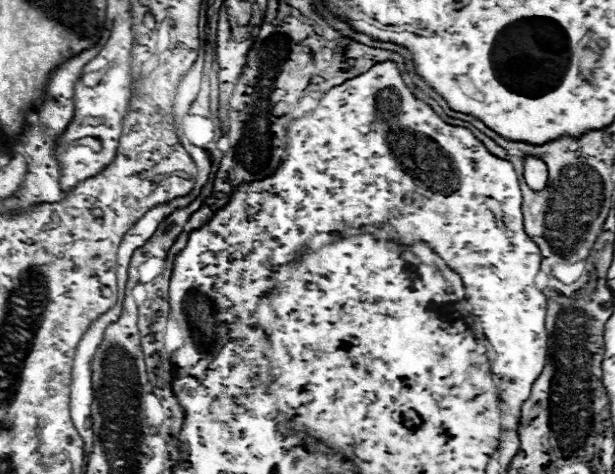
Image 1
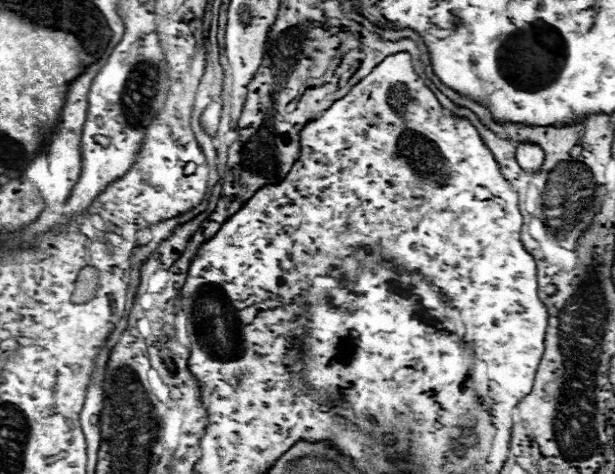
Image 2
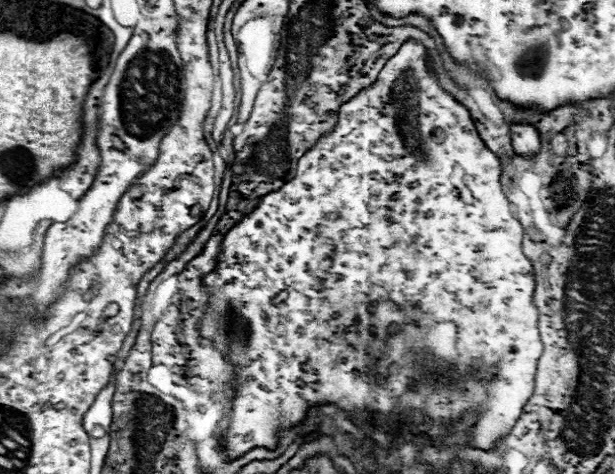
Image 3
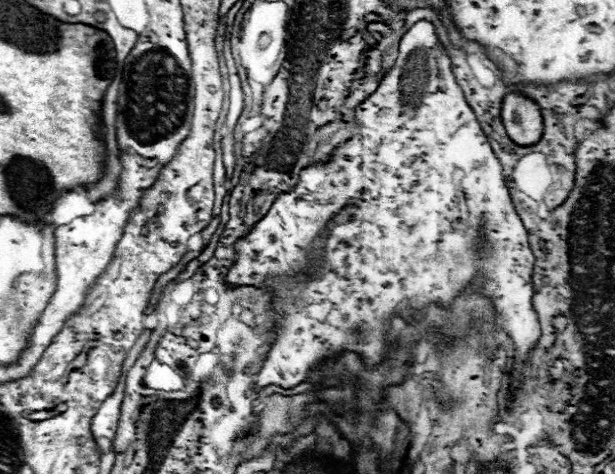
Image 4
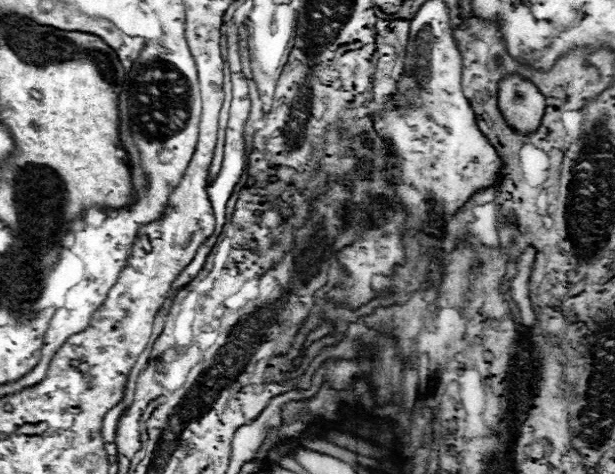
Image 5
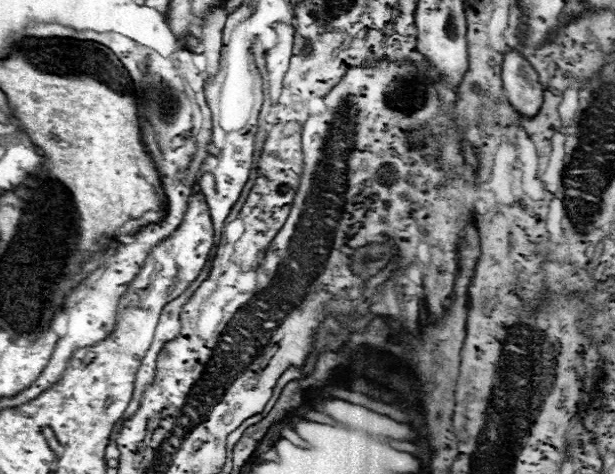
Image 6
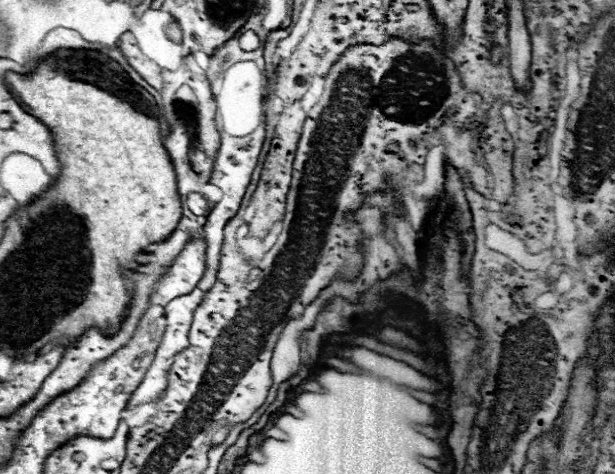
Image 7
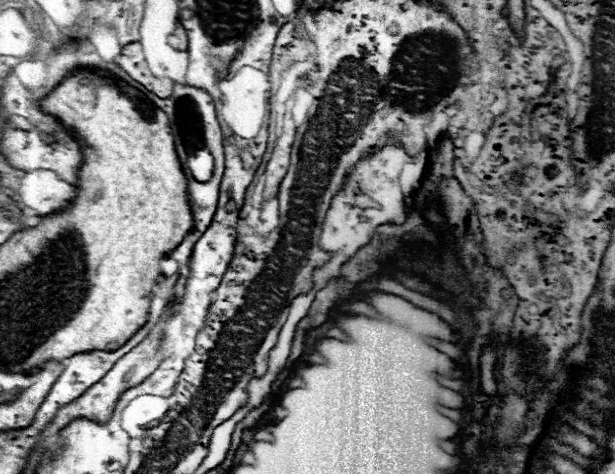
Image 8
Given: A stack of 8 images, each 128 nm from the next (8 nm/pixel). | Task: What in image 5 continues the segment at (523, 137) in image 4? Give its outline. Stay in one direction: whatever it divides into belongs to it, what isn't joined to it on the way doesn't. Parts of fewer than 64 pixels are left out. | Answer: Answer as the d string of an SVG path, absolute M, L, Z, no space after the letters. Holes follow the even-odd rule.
M508 74L500 80L498 106L506 122L522 134L530 134L540 126L546 108L544 100L540 90L520 74Z

